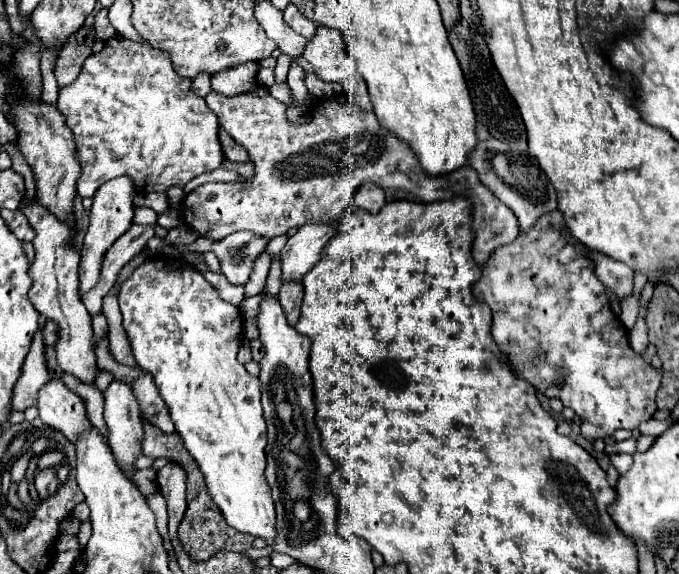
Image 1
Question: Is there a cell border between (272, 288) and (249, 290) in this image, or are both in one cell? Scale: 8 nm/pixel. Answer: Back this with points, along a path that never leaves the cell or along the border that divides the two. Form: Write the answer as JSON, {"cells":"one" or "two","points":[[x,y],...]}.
{"cells":"two","points":[[265,289],[266,280],[269,274],[269,269],[273,257]]}

